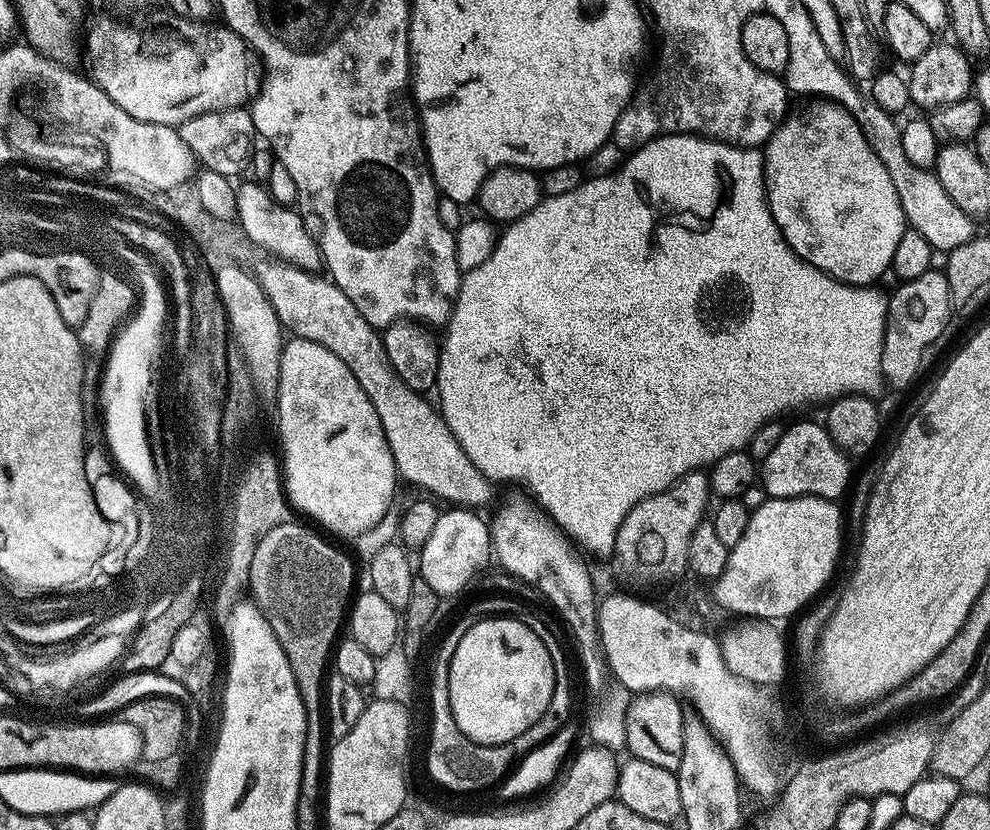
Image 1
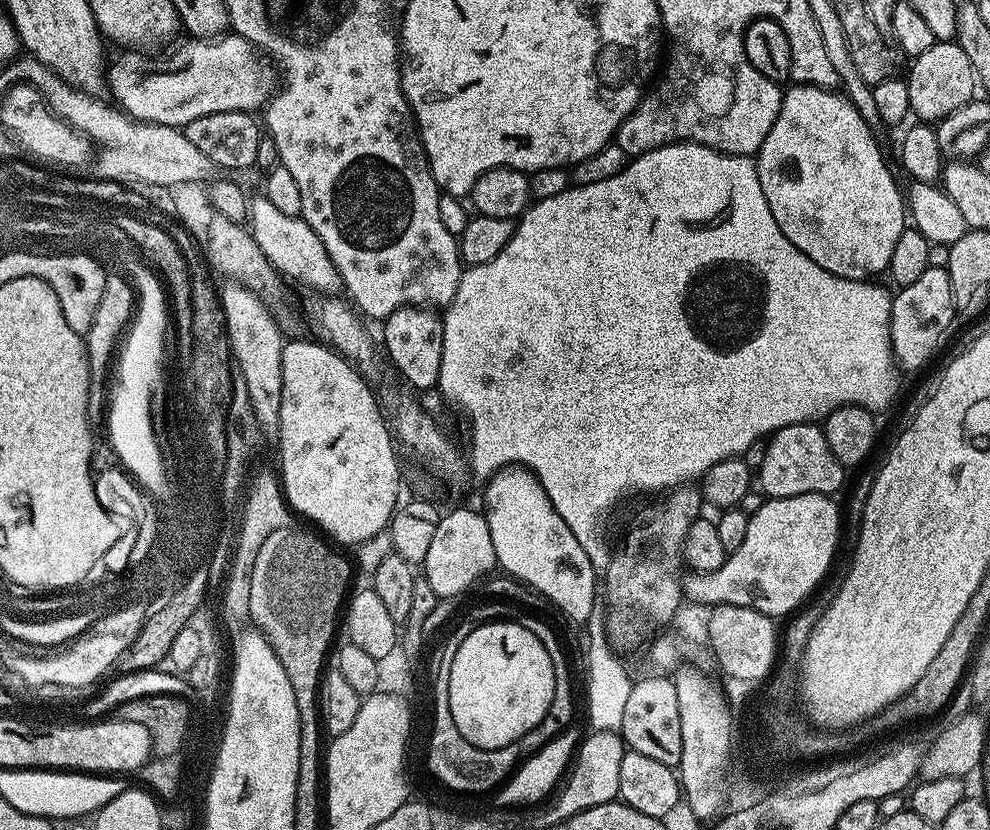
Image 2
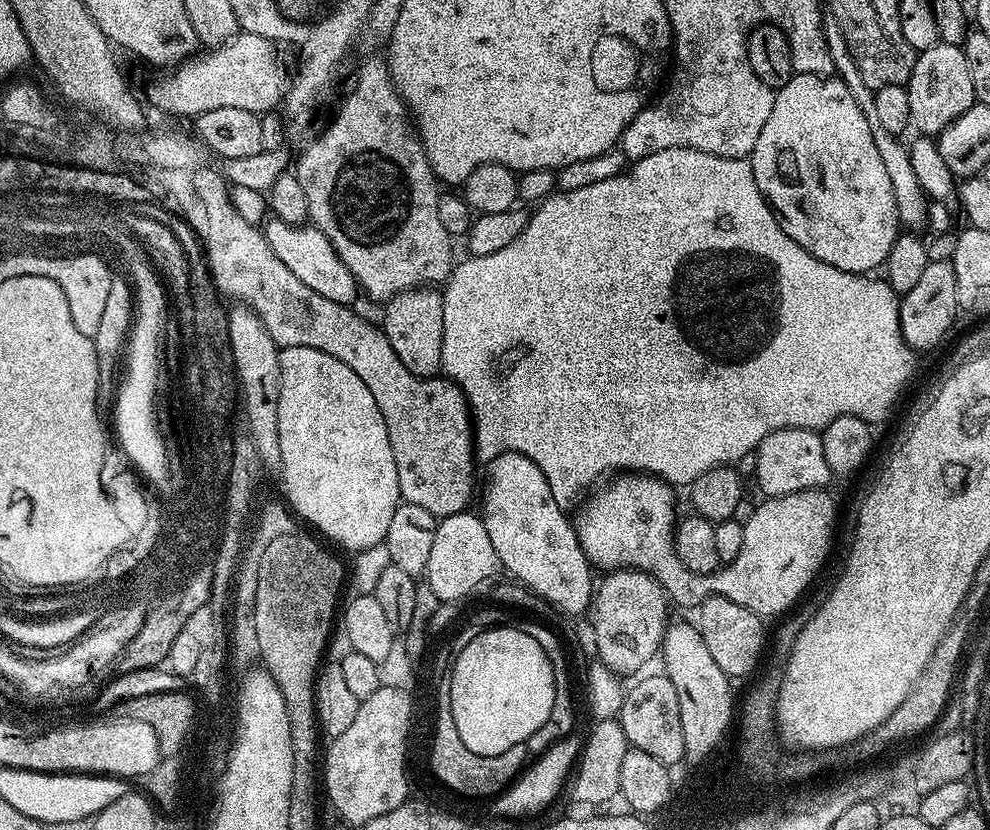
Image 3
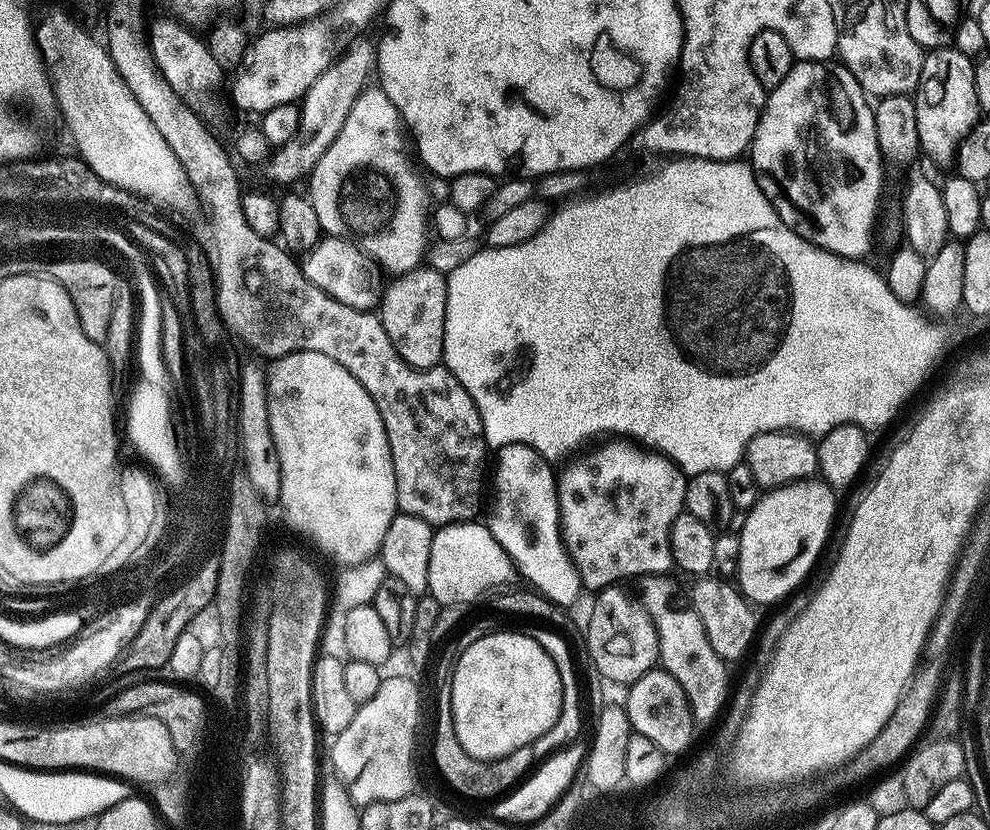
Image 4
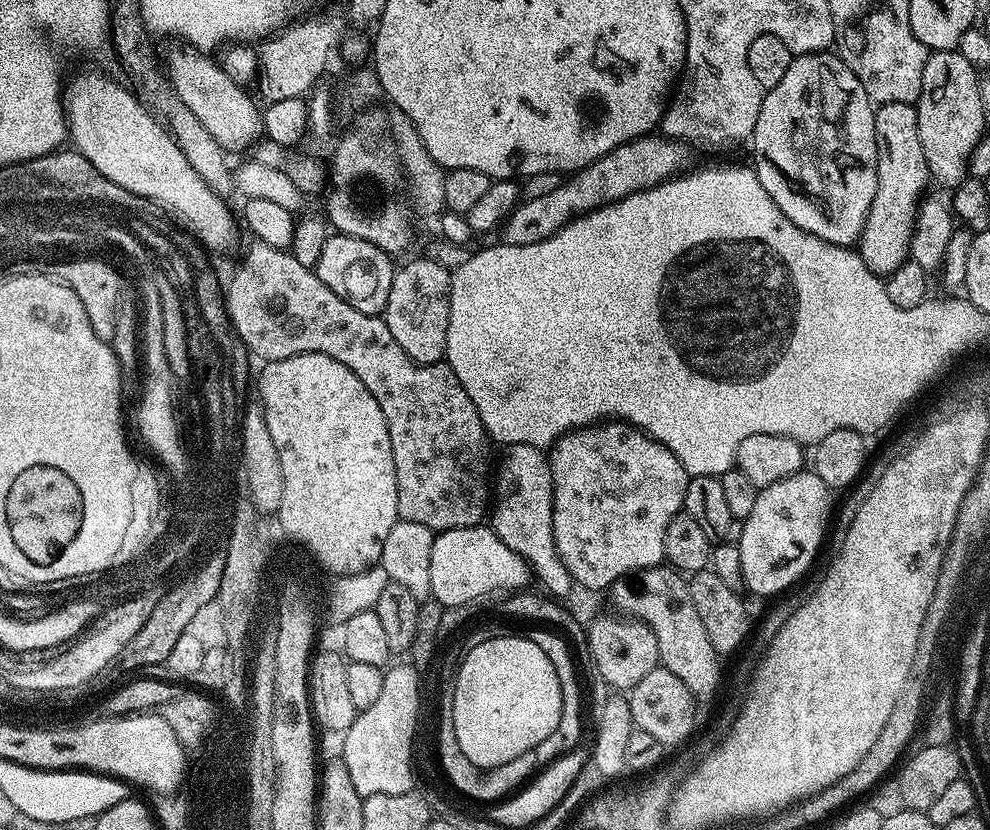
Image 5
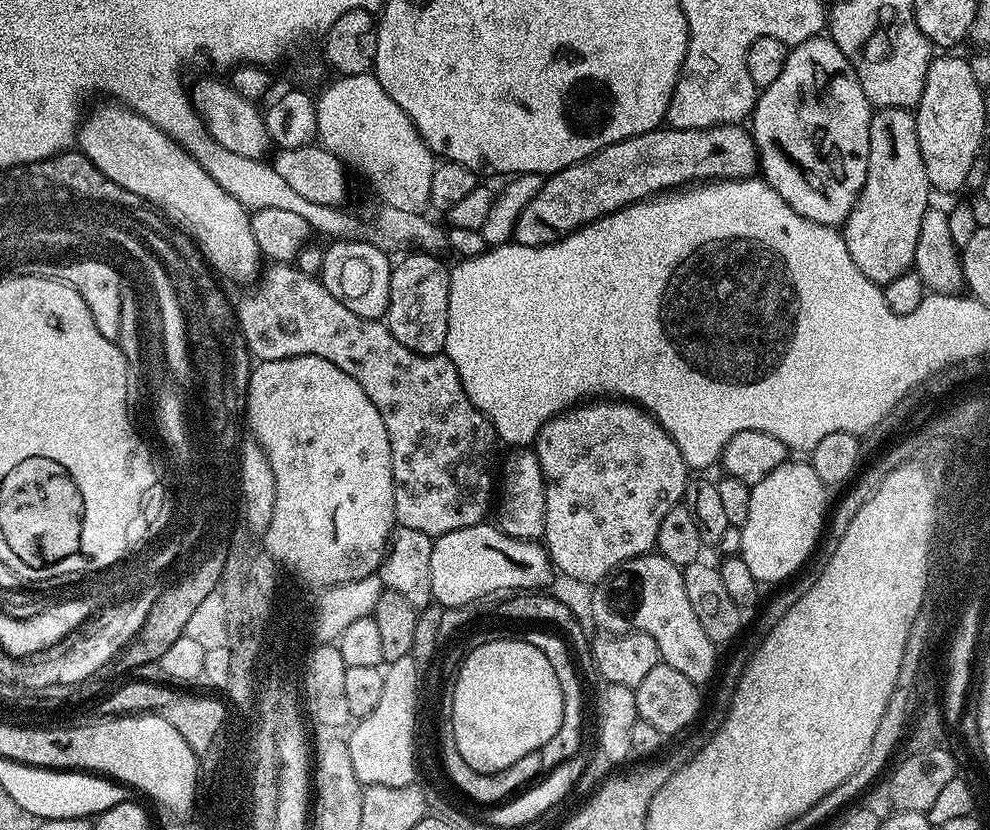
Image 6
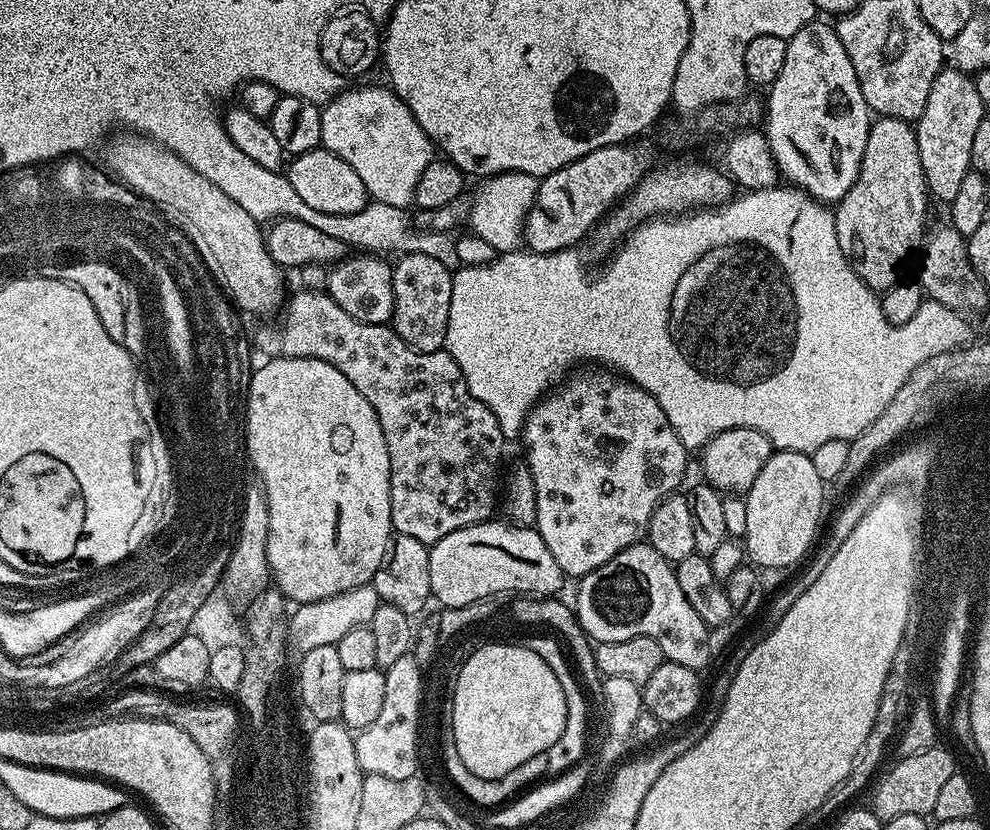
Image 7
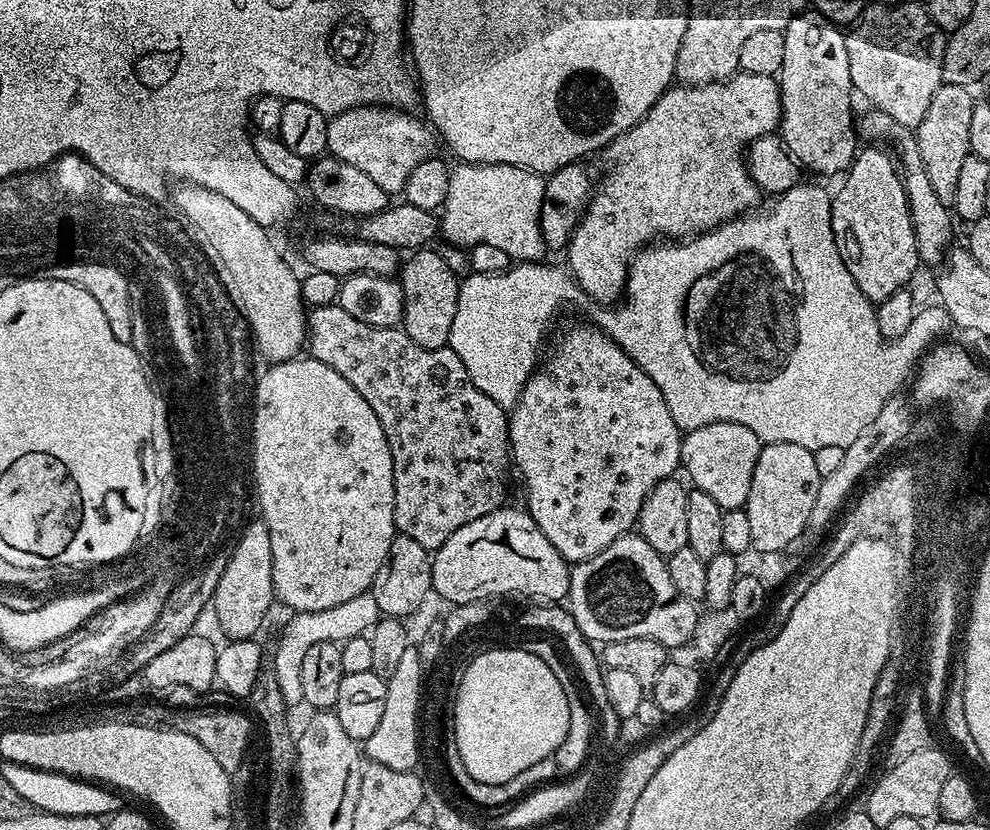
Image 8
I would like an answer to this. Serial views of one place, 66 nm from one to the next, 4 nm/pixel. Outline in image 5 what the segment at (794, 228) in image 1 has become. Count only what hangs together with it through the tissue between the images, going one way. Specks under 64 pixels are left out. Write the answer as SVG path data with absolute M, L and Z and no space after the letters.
M828 50L793 55L790 70L786 70L782 82L765 91L758 122L750 137L751 163L758 182L762 182L762 190L770 194L774 206L794 226L828 244L852 246L863 237L874 190L878 190L875 117L873 101L869 100L862 82L858 82L839 55Z

